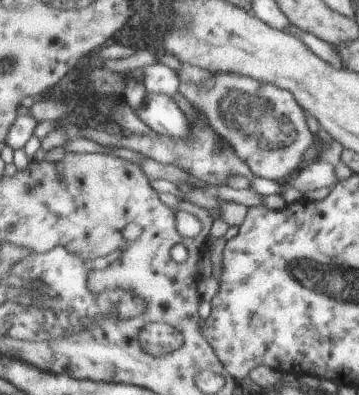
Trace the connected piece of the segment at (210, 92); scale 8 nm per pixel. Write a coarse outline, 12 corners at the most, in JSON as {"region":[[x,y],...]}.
{"region":[[218,72],[178,93],[250,165],[286,181],[314,143],[287,91]]}

